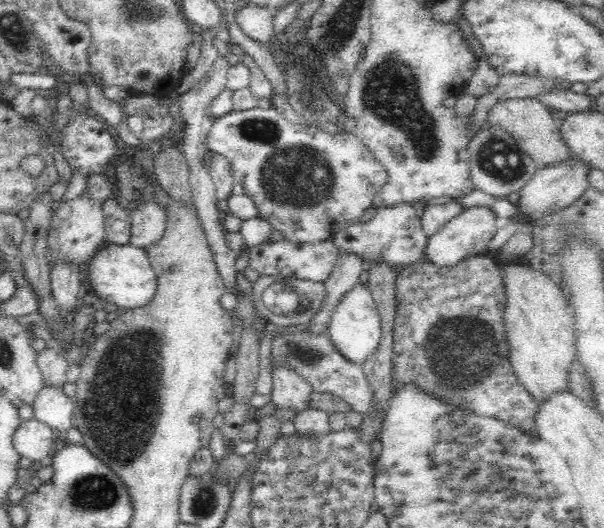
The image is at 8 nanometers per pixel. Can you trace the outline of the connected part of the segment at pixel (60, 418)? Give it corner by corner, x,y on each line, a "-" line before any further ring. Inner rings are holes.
43,387
38,396
35,397
32,407
34,419
48,425
52,432
65,436
65,433
71,427
73,399
64,394
63,388

